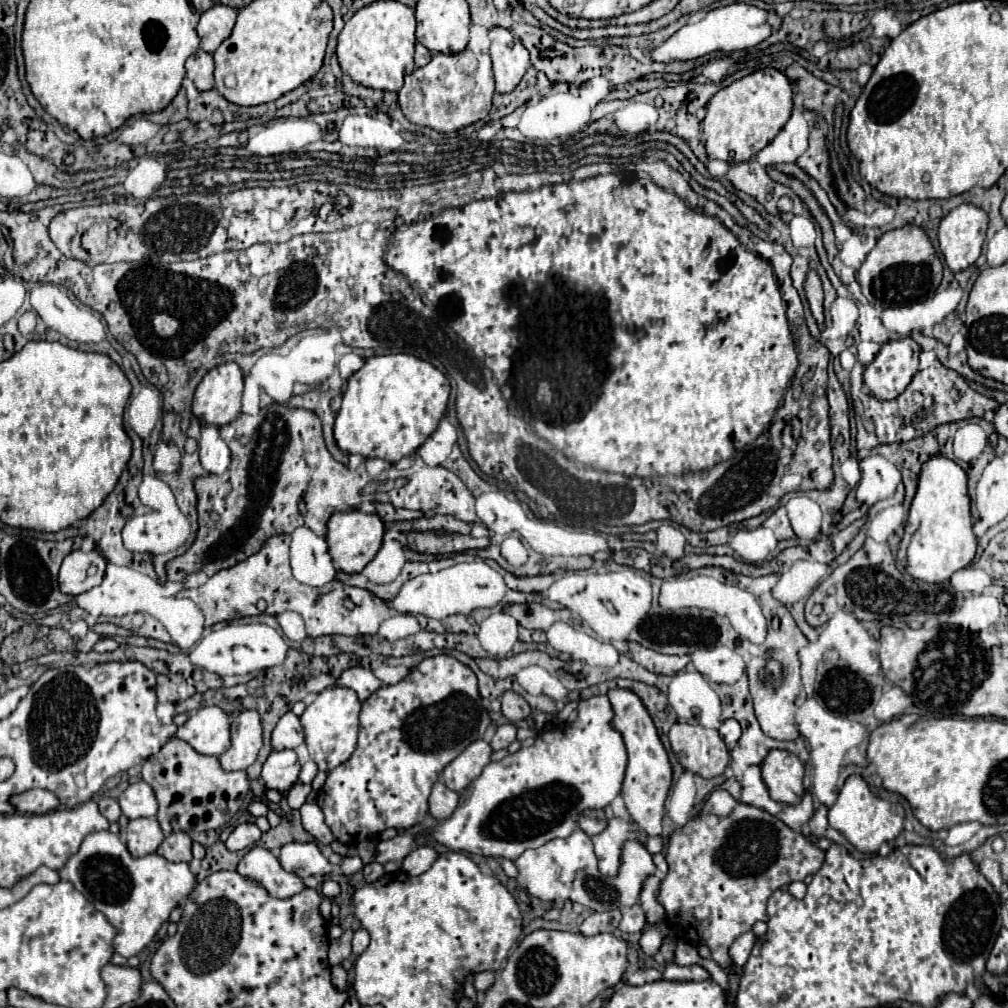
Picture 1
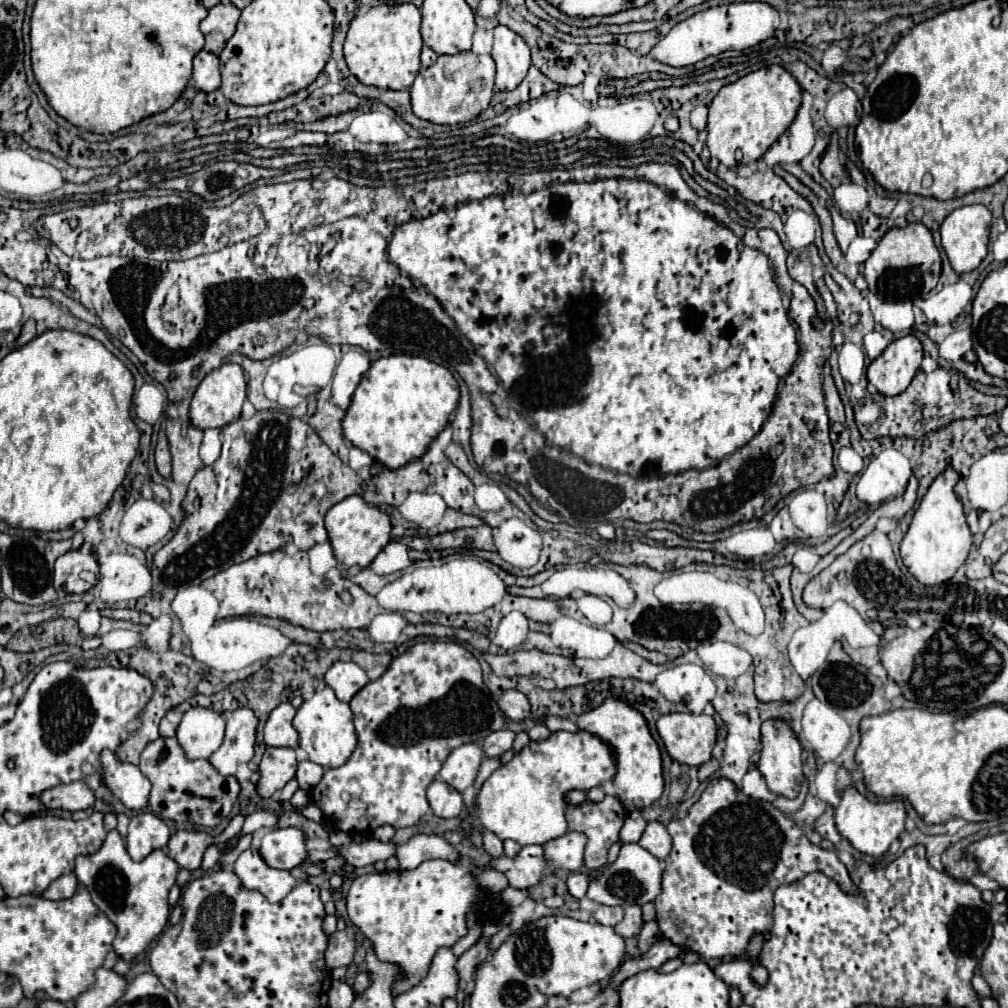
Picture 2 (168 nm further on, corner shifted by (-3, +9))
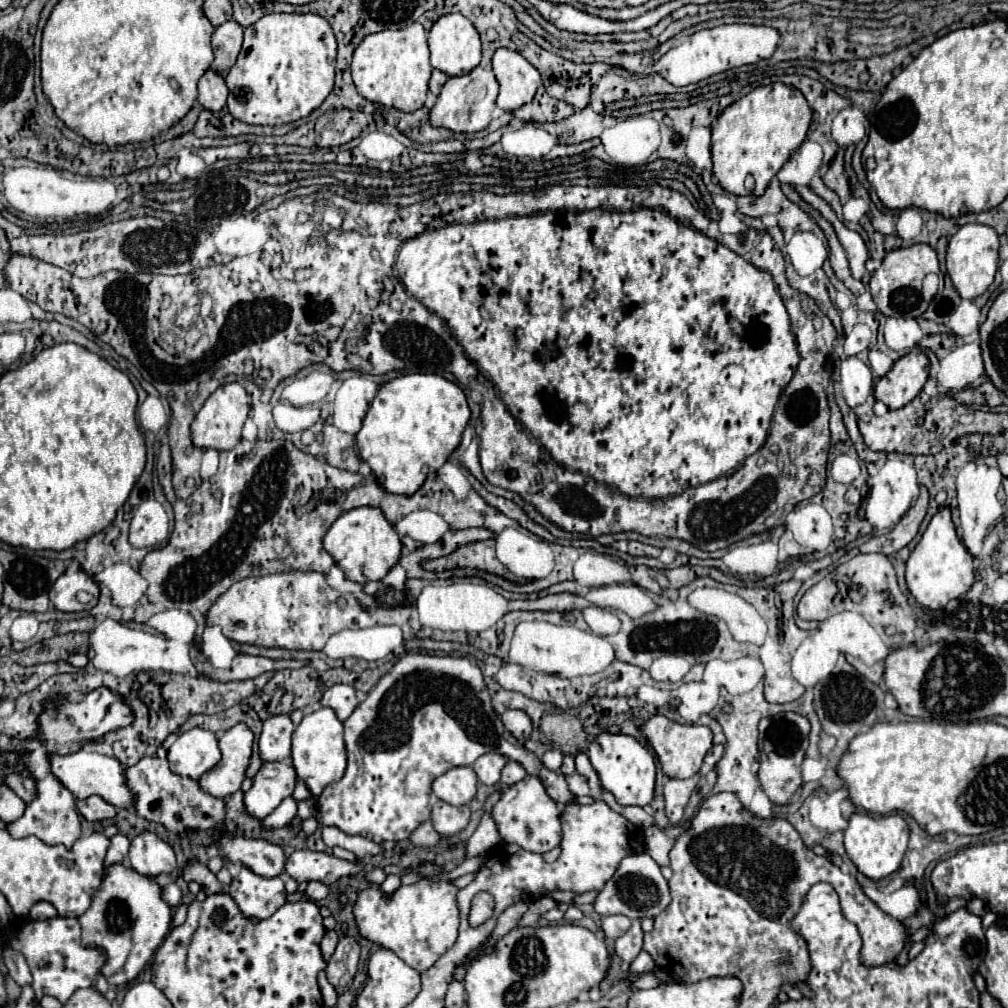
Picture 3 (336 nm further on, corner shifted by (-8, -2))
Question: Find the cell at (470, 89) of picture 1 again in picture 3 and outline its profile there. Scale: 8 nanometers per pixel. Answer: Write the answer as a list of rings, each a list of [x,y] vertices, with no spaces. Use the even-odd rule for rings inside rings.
[[[482,67],[472,69],[466,75],[450,77],[436,101],[430,109],[430,121],[436,127],[446,127],[456,133],[476,133],[488,127],[492,121],[492,109],[496,107],[498,97],[498,81],[492,71],[480,71]]]

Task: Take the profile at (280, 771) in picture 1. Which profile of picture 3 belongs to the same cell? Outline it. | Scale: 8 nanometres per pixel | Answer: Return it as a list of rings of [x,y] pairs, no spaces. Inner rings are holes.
[[[264,763],[252,779],[250,791],[244,793],[246,813],[254,819],[270,815],[282,799],[290,797],[296,785],[296,773],[290,763]]]

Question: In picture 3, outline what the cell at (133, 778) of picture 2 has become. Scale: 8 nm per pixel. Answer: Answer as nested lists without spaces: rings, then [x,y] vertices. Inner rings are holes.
[[[88,747],[70,753],[70,755],[58,755],[58,753],[50,753],[50,771],[52,775],[76,797],[76,799],[86,799],[90,795],[98,795],[104,801],[108,801],[110,805],[116,807],[132,807],[132,793],[130,789],[124,785],[124,769],[122,765],[108,755],[100,755]]]

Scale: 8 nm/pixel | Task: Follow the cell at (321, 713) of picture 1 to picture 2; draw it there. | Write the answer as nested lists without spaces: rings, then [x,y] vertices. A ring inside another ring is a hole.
[[[325,686],[323,690],[317,690],[313,698],[301,704],[293,720],[293,726],[299,732],[299,746],[309,754],[309,760],[315,764],[321,764],[323,768],[343,766],[357,748],[357,732],[353,724],[351,706],[341,702],[329,686]]]

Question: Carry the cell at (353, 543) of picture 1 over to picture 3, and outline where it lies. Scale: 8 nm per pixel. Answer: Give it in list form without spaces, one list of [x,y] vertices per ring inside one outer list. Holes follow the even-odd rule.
[[[356,507],[334,521],[324,537],[324,549],[334,557],[350,581],[366,585],[368,581],[384,579],[386,573],[400,561],[402,541],[380,509]]]

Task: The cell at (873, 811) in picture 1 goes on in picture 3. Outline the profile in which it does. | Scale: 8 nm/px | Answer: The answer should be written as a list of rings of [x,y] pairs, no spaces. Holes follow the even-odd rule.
[[[854,813],[850,817],[848,829],[844,831],[844,845],[856,869],[864,873],[868,879],[878,881],[898,871],[908,847],[908,825],[900,815],[886,815],[880,819],[872,819],[868,815]]]

